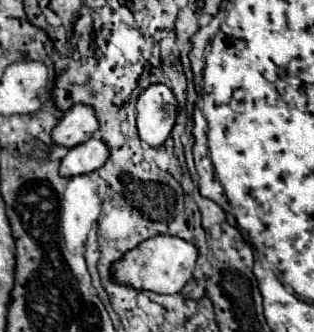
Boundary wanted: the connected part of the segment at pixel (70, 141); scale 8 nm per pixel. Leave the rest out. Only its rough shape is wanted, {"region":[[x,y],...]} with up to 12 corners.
{"region":[[75,104],[53,128],[59,146],[87,142],[99,122],[95,110]]}

